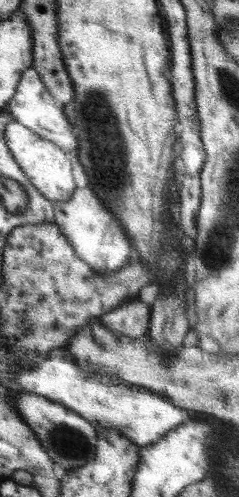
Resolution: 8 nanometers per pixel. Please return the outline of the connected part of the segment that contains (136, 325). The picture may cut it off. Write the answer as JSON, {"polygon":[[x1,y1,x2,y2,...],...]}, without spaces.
{"polygon":[[137,295,98,318,115,335,127,335,142,340,148,335,151,309]]}

